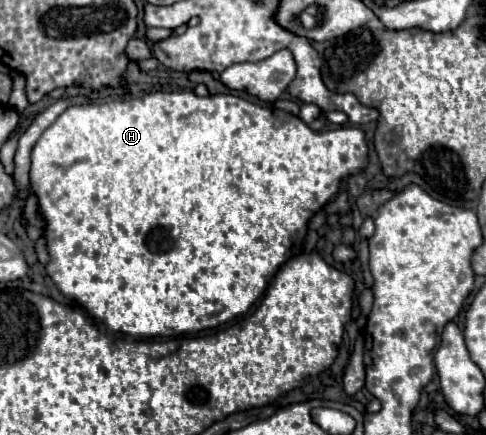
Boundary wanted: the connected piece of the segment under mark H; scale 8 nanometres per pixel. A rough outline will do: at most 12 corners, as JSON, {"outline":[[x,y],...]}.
{"outline":[[232,94],[64,110],[32,150],[58,290],[216,328],[368,168]]}

